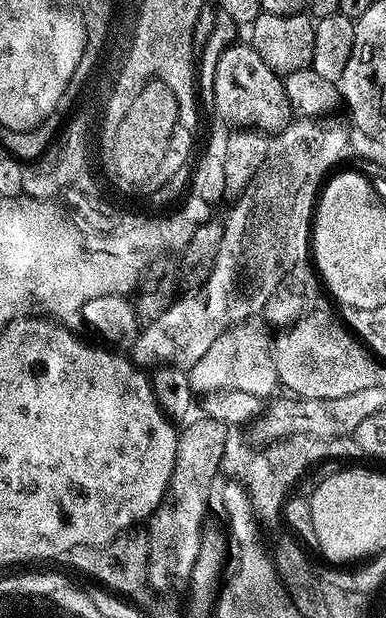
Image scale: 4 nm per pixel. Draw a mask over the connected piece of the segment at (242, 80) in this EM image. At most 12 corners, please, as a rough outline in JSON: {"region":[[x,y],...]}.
{"region":[[246,41],[216,61],[214,107],[235,128],[292,122],[283,76]]}

